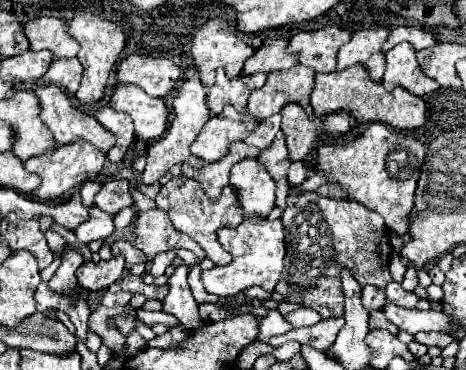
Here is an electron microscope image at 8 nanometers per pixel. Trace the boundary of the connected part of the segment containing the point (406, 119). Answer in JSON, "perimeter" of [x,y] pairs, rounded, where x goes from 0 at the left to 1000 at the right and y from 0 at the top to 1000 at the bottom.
{"perimeter":[[[775,170],[753,176],[736,192],[680,197],[676,235],[667,251],[667,289],[680,311],[702,311],[727,295],[749,295],[753,311],[766,322],[766,332],[818,327],[852,349],[895,349],[912,332],[912,278],[903,262],[882,257],[869,235],[848,235],[835,251],[822,235],[822,224],[809,224],[792,208],[792,192]]]}

